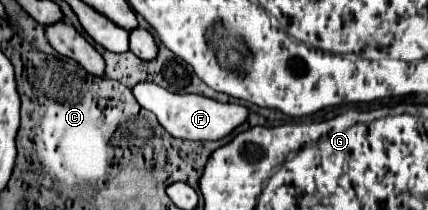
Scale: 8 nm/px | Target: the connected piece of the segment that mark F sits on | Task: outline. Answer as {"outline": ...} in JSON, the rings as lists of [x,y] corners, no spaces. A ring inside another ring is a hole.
{"outline":[[[139,82],[135,84],[133,96],[137,98],[137,102],[153,112],[159,120],[159,124],[175,138],[187,138],[187,140],[219,140],[223,136],[227,136],[233,128],[237,128],[249,114],[249,110],[241,104],[221,104],[213,98],[207,96],[199,96],[199,94],[175,94],[169,92],[165,88],[161,88],[159,84],[151,84],[151,82]]]}

